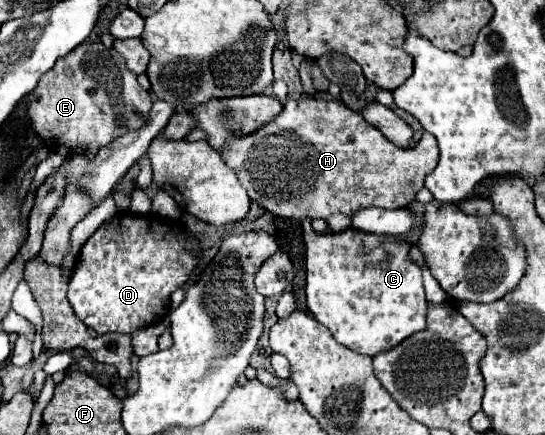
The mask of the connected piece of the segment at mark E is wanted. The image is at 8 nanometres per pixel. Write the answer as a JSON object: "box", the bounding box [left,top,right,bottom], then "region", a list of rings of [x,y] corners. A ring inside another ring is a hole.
{"box":[28,43,150,157],"region":[[[82,43],[74,51],[70,51],[66,59],[58,59],[54,71],[48,71],[40,79],[38,87],[28,95],[28,115],[32,119],[36,133],[42,139],[46,139],[50,151],[56,151],[64,157],[96,155],[100,147],[142,127],[148,119],[150,109],[150,93],[138,85],[136,75],[126,69],[124,59],[118,57],[114,49],[106,49],[102,43]]]}

